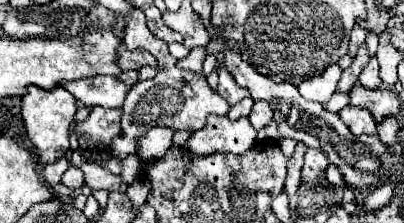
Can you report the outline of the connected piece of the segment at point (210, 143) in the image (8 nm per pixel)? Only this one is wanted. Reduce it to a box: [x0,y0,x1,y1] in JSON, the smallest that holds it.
[185,116,257,156]

